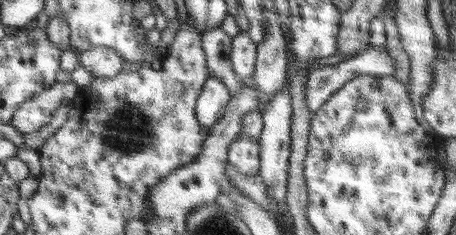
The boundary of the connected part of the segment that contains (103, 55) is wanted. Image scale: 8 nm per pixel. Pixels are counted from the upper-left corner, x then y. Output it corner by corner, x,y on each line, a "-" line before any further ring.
95,46
77,54
80,66
96,77
110,78
124,70
123,58
108,46

